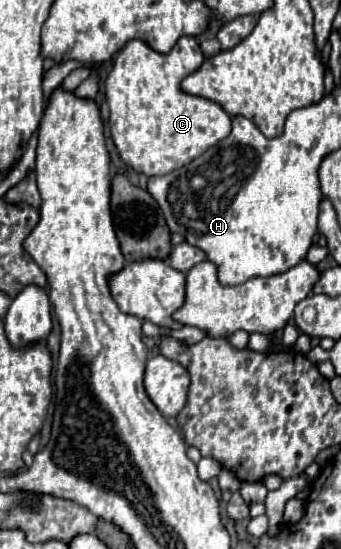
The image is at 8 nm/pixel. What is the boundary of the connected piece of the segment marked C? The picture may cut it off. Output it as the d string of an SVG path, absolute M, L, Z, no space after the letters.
M183 36L167 54L159 54L143 40L131 40L117 54L105 80L111 137L119 156L135 172L147 176L169 174L231 132L231 116L217 104L181 90L181 80L199 70L205 56L195 36Z

